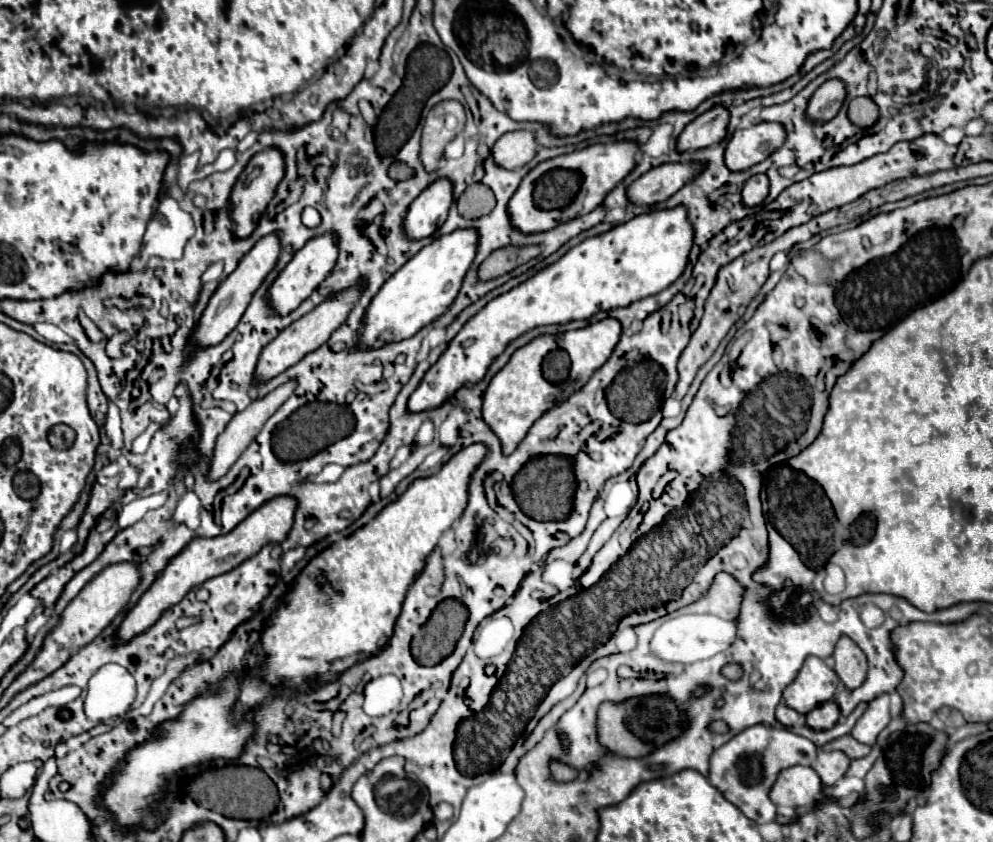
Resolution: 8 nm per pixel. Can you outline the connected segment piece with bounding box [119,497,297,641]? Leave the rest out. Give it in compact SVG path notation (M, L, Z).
M275 497L275 499L267 501L263 507L259 507L257 511L253 511L247 519L243 519L243 523L239 523L239 527L235 527L227 535L219 535L219 537L211 537L211 539L203 539L203 537L193 539L177 557L173 557L169 561L169 565L157 577L157 581L151 585L151 589L147 593L143 593L139 603L127 613L123 625L119 629L119 637L129 641L131 637L147 631L161 617L163 611L167 611L169 607L179 603L193 587L199 587L207 579L235 569L239 563L247 561L251 555L255 555L263 545L283 541L293 525L295 507L297 507L297 501L293 497Z

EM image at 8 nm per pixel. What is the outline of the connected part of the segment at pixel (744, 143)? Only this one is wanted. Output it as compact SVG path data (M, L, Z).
M761 121L749 129L737 129L725 151L725 165L731 171L745 171L767 159L785 143L785 139L785 127L773 121Z

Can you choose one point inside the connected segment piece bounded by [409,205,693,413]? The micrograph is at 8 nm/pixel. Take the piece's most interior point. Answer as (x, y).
(639, 258)

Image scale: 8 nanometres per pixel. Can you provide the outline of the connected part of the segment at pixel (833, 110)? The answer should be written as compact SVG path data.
M829 79L813 93L807 107L807 115L817 121L829 121L839 113L845 97L845 83L841 79Z

